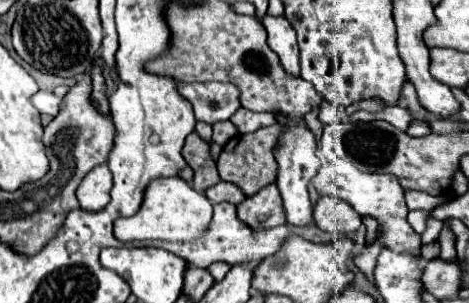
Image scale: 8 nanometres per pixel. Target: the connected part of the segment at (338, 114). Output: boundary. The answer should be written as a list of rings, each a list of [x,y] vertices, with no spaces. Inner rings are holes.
[[[322,102],[320,104],[320,110],[318,110],[318,118],[320,118],[320,122],[326,126],[326,124],[330,124],[330,122],[340,122],[340,120],[344,120],[344,110],[342,108],[338,108],[338,106],[334,106],[332,102]]]

